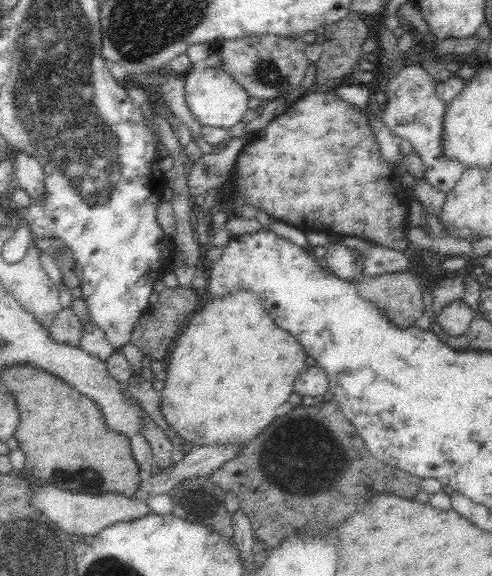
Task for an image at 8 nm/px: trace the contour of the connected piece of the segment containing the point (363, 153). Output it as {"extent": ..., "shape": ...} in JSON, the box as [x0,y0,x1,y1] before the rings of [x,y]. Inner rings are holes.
{"extent":[220,89,410,251],"shape":[[[312,89],[286,107],[283,114],[275,116],[245,144],[234,166],[230,174],[230,192],[226,192],[228,196],[222,196],[224,202],[220,204],[232,215],[239,215],[246,204],[256,209],[262,208],[270,216],[298,226],[304,232],[318,230],[334,235],[340,232],[340,235],[368,239],[376,245],[400,251],[409,246],[406,228],[409,226],[407,214],[410,198],[406,189],[401,186],[394,168],[382,156],[367,115],[330,89]]]}

